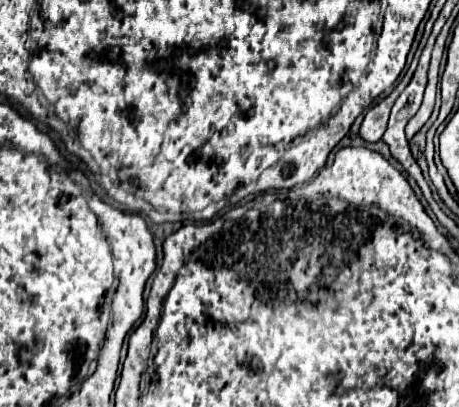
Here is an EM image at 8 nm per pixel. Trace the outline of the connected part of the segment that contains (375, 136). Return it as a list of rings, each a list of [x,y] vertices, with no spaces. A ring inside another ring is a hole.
[[[393,92],[387,98],[383,98],[379,104],[375,104],[373,108],[367,110],[367,114],[363,118],[363,124],[361,124],[361,136],[367,142],[381,140],[381,136],[387,130],[391,108],[393,108]]]

